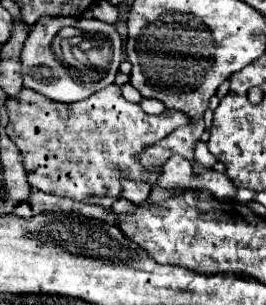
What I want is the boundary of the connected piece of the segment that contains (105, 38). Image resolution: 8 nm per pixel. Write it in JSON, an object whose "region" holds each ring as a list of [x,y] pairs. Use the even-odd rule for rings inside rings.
{"region":[[[42,17],[38,25],[34,25],[28,33],[28,39],[24,43],[20,63],[22,63],[22,77],[24,77],[24,87],[34,89],[36,93],[42,93],[44,97],[50,97],[54,101],[62,103],[74,103],[82,101],[96,91],[108,87],[114,83],[114,77],[118,73],[118,67],[124,59],[124,45],[120,35],[116,33],[114,25],[102,23],[98,19],[76,19],[76,17]],[[62,27],[76,27],[82,31],[82,35],[90,35],[90,63],[82,67],[74,67],[64,63],[56,53],[54,53],[54,41],[56,35]]]}

